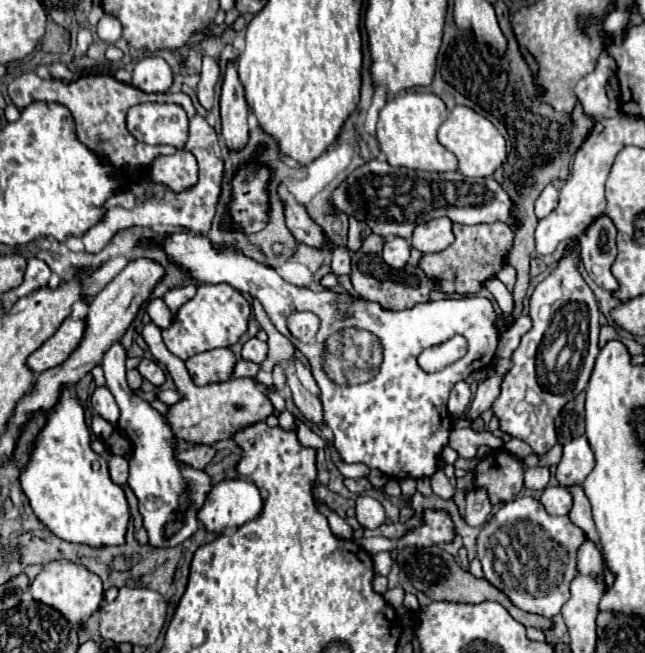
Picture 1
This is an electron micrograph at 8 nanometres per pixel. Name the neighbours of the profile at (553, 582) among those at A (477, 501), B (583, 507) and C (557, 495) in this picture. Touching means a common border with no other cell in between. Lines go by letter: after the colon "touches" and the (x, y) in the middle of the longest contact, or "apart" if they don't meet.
A: touches (489, 517)
B: touches (578, 526)
C: touches (548, 511)

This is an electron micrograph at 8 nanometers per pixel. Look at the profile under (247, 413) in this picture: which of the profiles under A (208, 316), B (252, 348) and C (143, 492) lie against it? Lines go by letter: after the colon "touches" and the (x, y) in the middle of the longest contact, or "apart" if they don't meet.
A: touches (169, 350)
B: apart
C: touches (169, 428)

